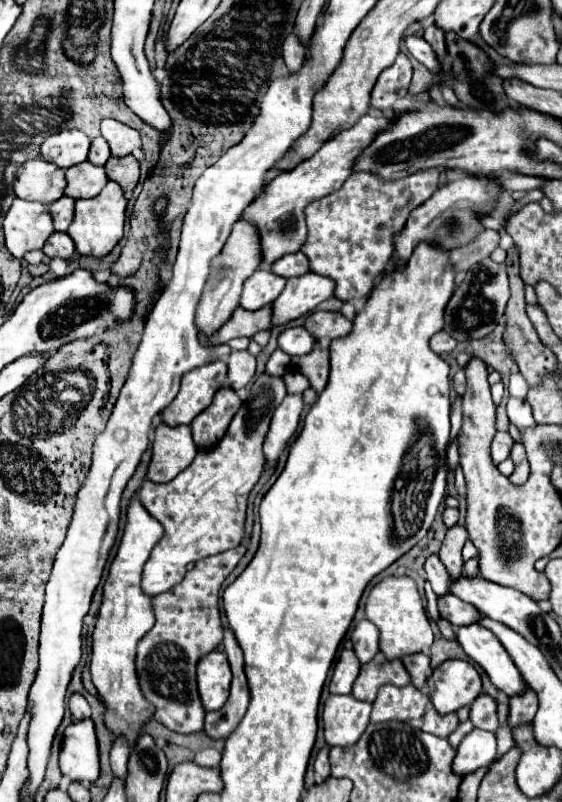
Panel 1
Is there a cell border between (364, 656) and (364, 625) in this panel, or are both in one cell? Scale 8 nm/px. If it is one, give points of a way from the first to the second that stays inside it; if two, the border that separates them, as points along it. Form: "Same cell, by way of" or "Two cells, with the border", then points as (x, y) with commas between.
Same cell, by way of (363, 641)

